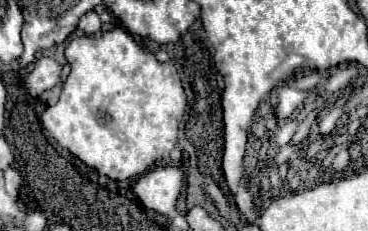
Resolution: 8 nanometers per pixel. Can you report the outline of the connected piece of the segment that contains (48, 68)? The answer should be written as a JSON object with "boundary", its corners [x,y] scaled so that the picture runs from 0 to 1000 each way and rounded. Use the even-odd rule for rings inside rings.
{"boundary":[[[117,247],[101,264],[90,316],[68,342],[68,368],[73,368],[73,394],[90,411],[90,420],[106,420],[111,403],[144,385],[160,351],[166,351],[166,281],[139,255],[139,247]]]}

